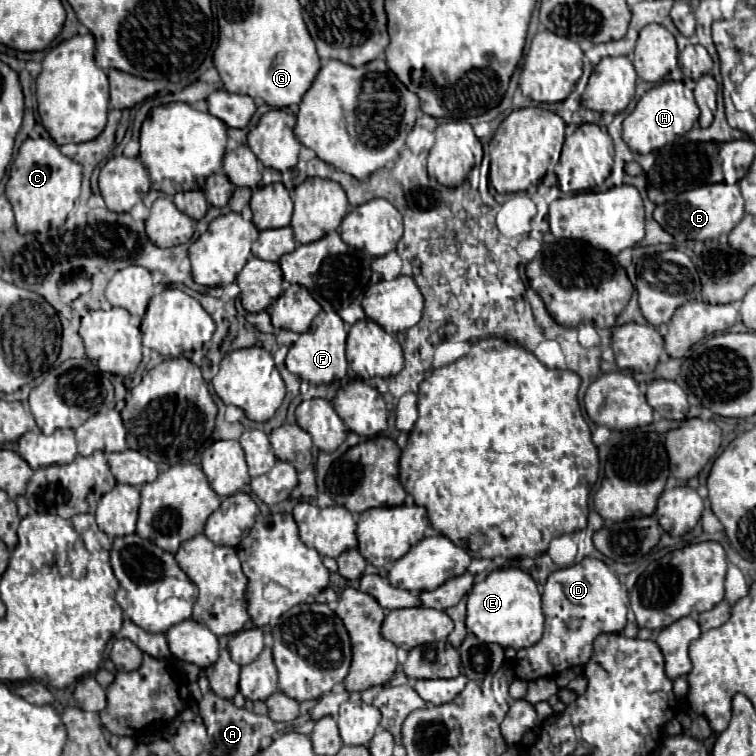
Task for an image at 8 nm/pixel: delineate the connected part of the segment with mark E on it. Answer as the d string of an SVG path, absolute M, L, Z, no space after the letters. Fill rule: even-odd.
M495 570L485 580L475 584L467 594L467 628L485 644L499 644L503 648L521 650L539 642L543 634L541 594L533 578L519 570Z

